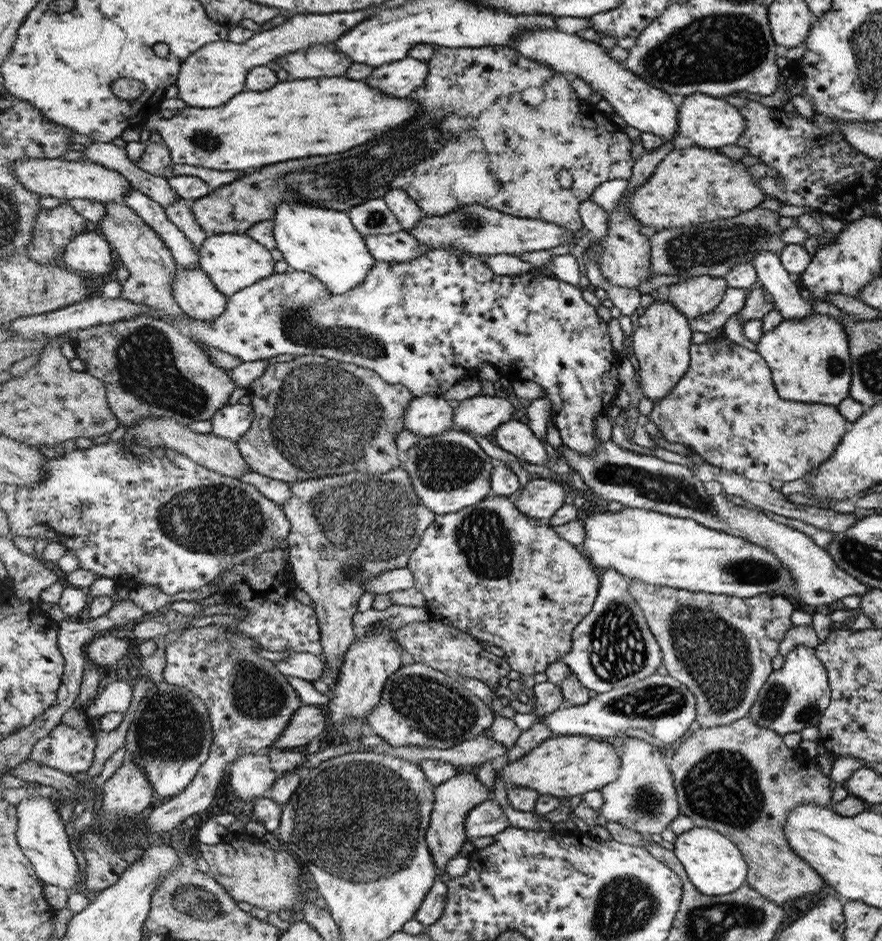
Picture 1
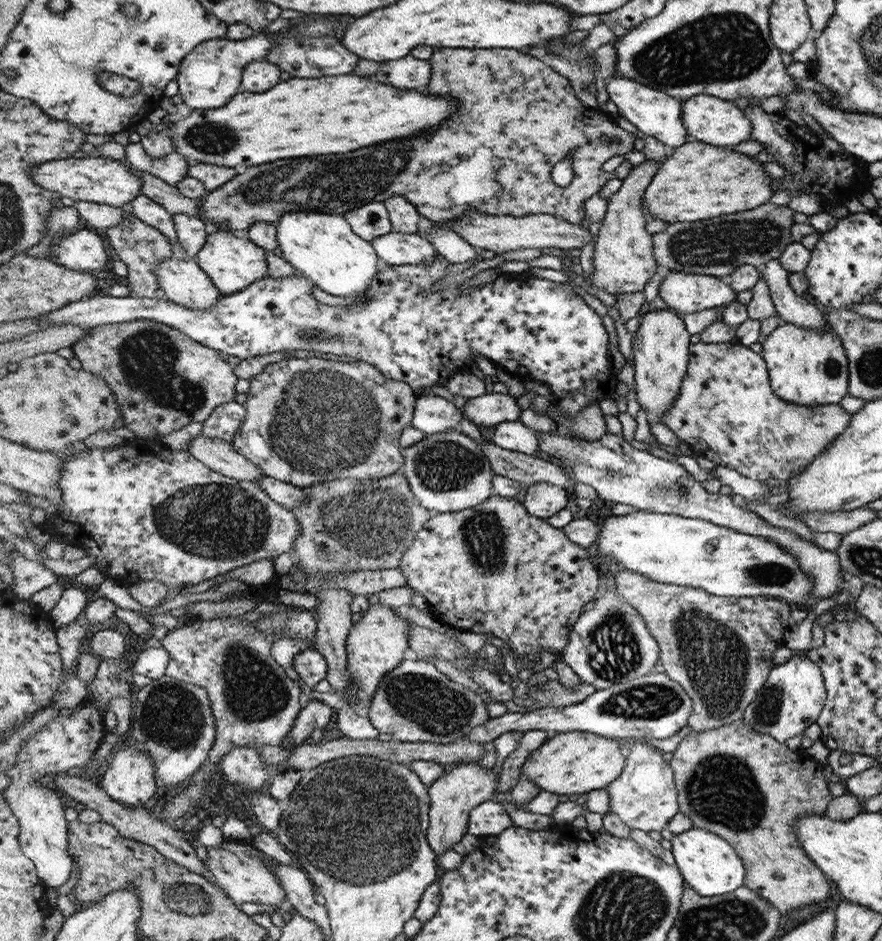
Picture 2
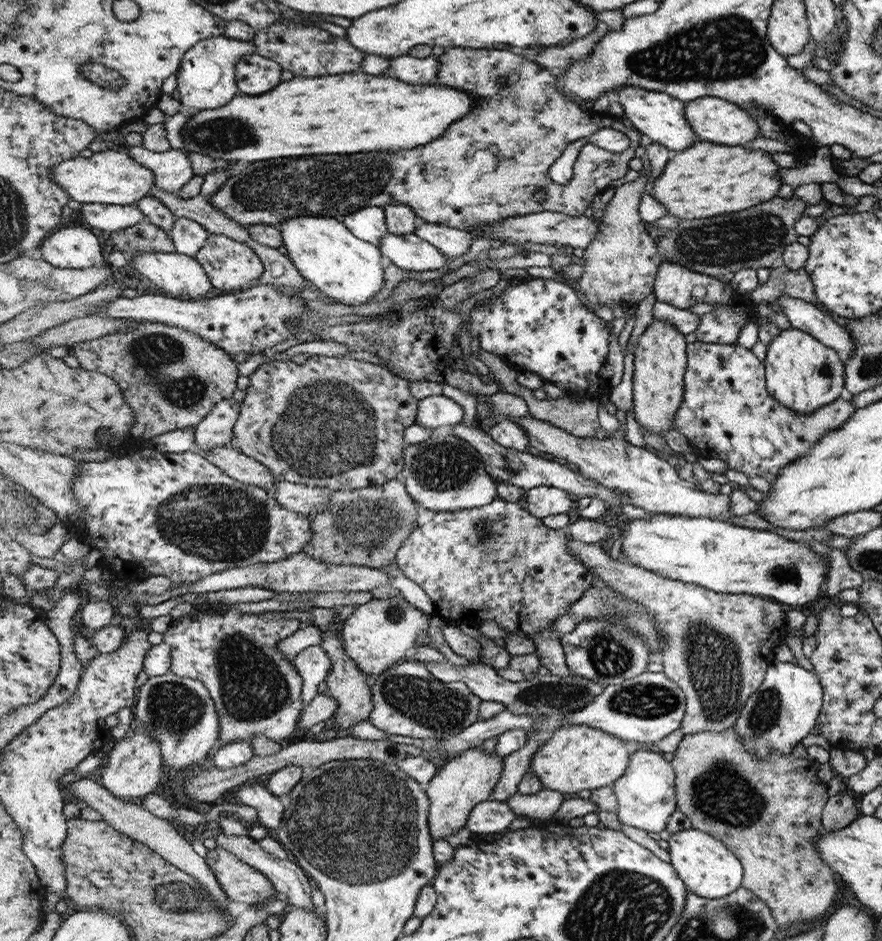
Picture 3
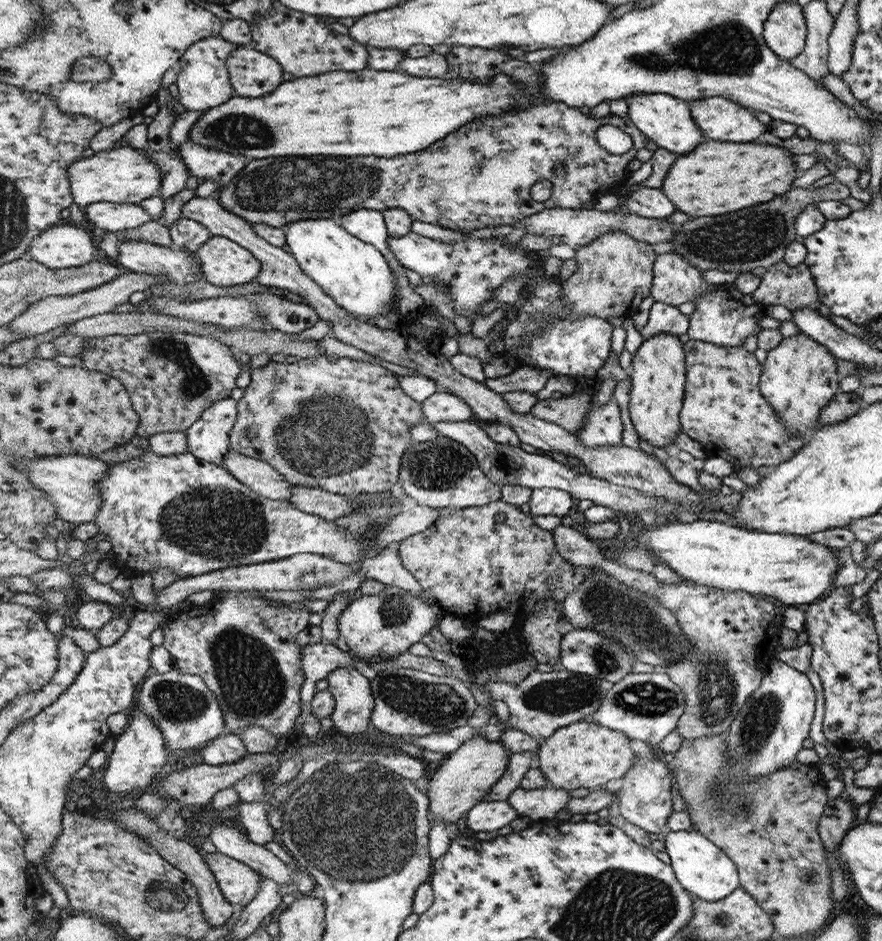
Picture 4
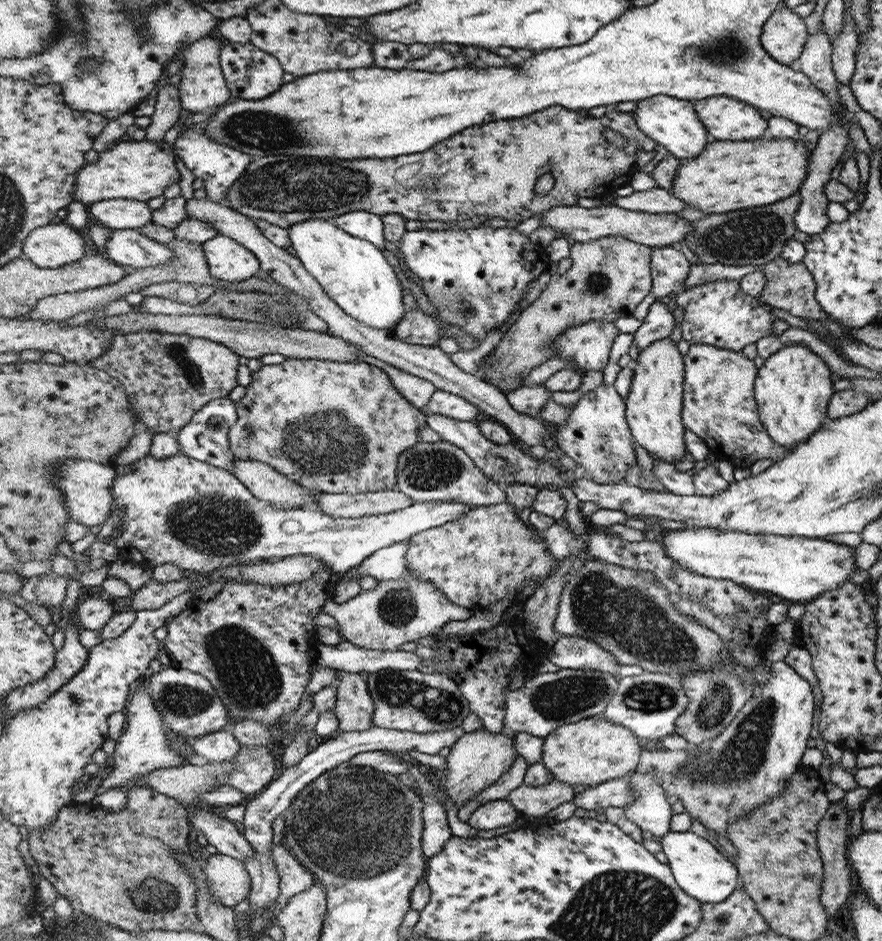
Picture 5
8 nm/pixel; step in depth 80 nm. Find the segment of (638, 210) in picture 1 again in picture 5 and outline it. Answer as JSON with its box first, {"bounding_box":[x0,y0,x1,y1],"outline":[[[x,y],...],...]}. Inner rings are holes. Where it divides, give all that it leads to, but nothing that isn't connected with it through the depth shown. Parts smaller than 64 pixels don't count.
{"bounding_box":[671,137,810,215],"outline":[[[796,137],[766,138],[752,142],[712,142],[698,158],[683,160],[674,177],[671,193],[683,200],[688,208],[696,208],[710,215],[766,206],[798,193],[806,174],[810,172],[810,159],[806,145],[798,143]]]}

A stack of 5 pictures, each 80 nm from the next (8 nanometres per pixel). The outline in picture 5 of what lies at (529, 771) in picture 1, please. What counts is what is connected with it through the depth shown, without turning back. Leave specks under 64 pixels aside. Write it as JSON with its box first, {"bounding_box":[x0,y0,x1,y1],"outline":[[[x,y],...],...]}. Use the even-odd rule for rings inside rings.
{"bounding_box":[541,715,640,786],"outline":[[[601,715],[592,716],[559,726],[554,733],[544,737],[541,761],[555,780],[570,786],[596,786],[635,771],[640,756],[639,740],[628,727],[608,722]]]}

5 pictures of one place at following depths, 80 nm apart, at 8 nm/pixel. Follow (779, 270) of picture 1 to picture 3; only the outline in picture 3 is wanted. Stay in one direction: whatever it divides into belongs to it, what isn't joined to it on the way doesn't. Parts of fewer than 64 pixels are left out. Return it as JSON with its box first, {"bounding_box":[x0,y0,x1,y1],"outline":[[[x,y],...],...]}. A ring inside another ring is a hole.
{"bounding_box":[777,296,855,358],"outline":[[[790,296],[778,298],[777,304],[781,306],[781,312],[792,327],[816,337],[820,342],[832,347],[843,358],[853,355],[855,344],[850,333],[816,305]]]}

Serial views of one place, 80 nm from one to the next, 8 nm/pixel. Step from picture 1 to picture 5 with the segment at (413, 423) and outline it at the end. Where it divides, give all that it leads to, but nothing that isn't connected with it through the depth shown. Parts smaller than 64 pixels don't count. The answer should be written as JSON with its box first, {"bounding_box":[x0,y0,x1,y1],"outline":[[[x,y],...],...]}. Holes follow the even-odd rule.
{"bounding_box":[425,389,479,422],"outline":[[[440,389],[434,391],[425,410],[432,414],[441,414],[468,422],[474,420],[479,414],[475,404],[468,402],[458,394]]]}

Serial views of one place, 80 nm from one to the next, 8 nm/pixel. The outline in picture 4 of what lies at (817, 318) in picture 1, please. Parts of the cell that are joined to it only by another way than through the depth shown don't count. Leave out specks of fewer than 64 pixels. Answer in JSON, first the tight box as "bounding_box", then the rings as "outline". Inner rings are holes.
{"bounding_box":[759,333,842,436],"outline":[[[798,333],[783,338],[776,348],[769,350],[762,367],[759,387],[763,397],[775,408],[780,421],[795,436],[808,436],[816,430],[822,410],[840,391],[842,377],[837,371],[835,355],[815,339]]]}

